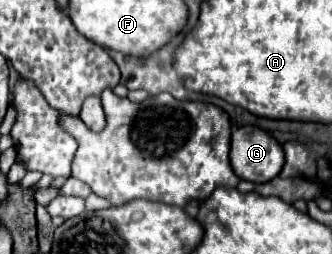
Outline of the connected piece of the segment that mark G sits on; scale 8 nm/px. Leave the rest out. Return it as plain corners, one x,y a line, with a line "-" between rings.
240,126
232,132
230,164
236,176
254,184
276,178
284,166
284,150
276,138
258,126

